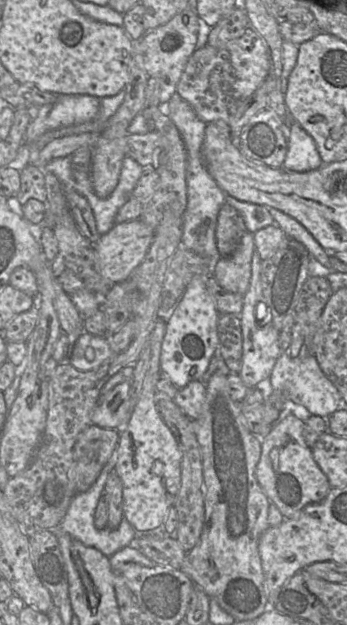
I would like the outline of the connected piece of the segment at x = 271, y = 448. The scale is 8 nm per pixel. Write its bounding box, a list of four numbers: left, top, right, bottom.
[256,414,331,519]

